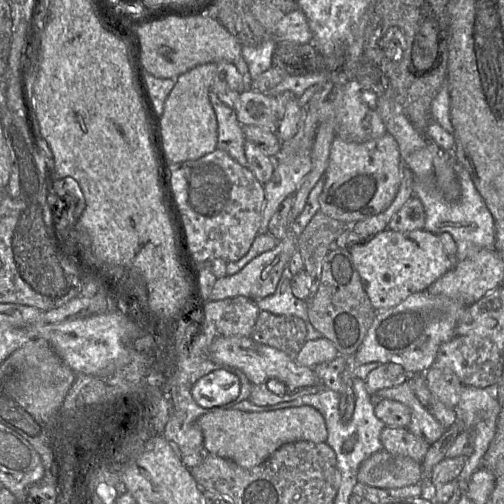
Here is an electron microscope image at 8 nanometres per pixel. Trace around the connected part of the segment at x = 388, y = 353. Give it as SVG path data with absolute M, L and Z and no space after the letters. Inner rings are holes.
M424 290L409 295L394 307L378 310L362 344L351 358L352 366L398 362L408 375L426 373L436 364L440 345L454 335L466 306L460 300Z

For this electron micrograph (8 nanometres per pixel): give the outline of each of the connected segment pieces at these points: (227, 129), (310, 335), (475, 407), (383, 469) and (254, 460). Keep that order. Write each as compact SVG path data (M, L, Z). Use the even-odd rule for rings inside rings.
M212 90L209 93L209 100L217 119L217 148L227 152L242 166L248 167L244 151L246 140L243 125L238 121L235 110L224 104Z
M288 264L283 270L275 292L265 298L256 301L259 310L271 312L275 315L291 315L302 318L307 328L306 339L319 339L322 334L317 331L309 321L307 311L307 301L294 296L291 290L291 280L293 278Z
M496 386L486 388L463 387L456 407L457 422L460 422L462 430L470 430L474 434L473 452L467 457L459 478L463 482L467 482L472 474L481 468L483 457L495 435L499 413L500 403L497 398Z
M382 450L364 460L357 481L375 488L401 488L423 481L422 463L408 456L393 455Z
M312 406L291 407L271 412L244 412L232 408L219 408L200 416L197 424L203 433L203 448L207 454L226 458L244 468L259 466L286 443L324 443L328 438L325 419Z

